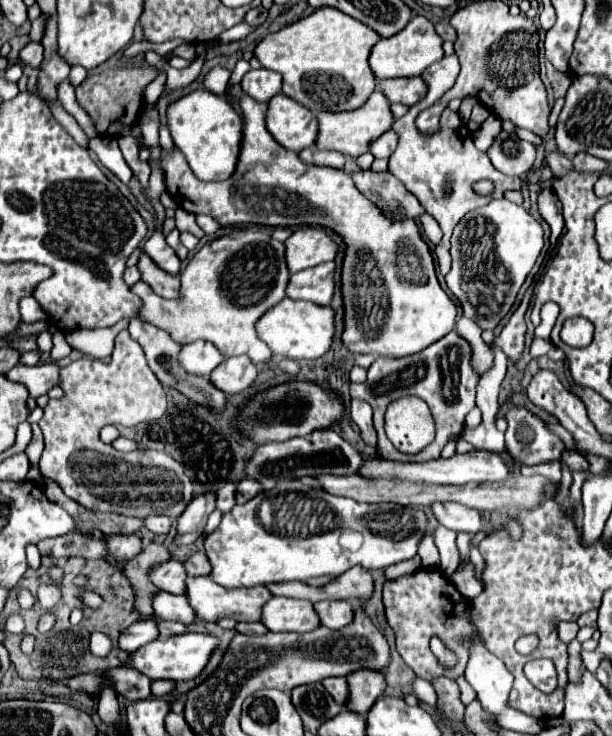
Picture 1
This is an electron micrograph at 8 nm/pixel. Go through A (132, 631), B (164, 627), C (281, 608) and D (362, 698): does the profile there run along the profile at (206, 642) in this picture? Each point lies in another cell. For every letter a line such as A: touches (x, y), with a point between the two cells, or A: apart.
A: touches (143, 644)
B: touches (171, 635)
C: apart
D: apart

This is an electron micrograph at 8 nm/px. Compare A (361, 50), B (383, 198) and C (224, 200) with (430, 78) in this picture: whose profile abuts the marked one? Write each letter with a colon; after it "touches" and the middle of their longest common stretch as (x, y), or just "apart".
A: apart
B: touches (407, 188)
C: touches (433, 255)

